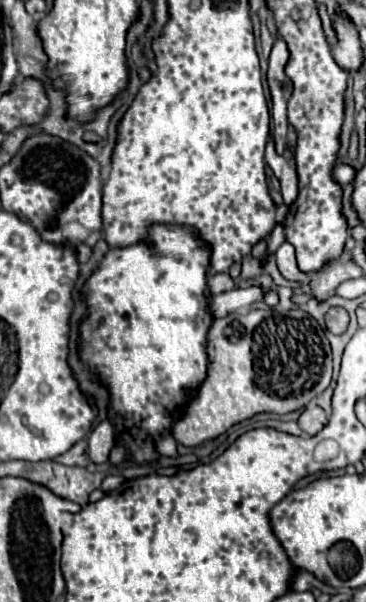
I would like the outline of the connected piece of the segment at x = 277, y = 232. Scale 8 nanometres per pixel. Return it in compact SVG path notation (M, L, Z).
M276 224L270 238L268 238L268 250L276 250L282 242L284 242L284 226L283 224Z

